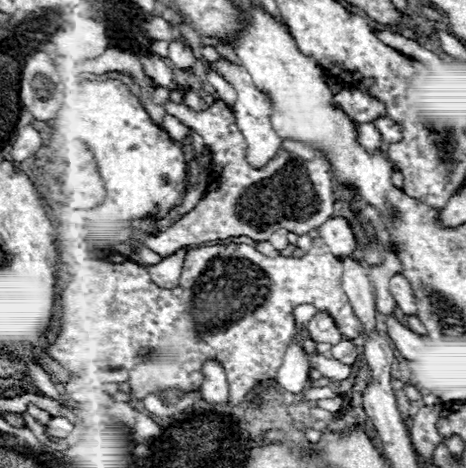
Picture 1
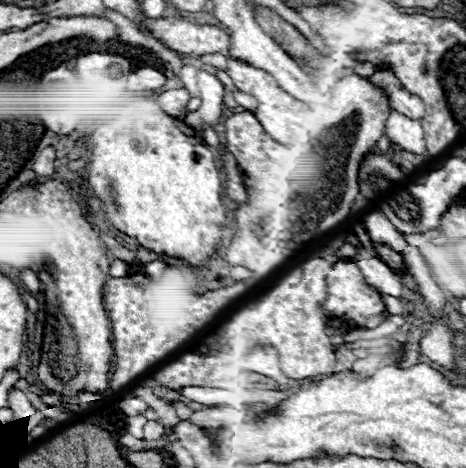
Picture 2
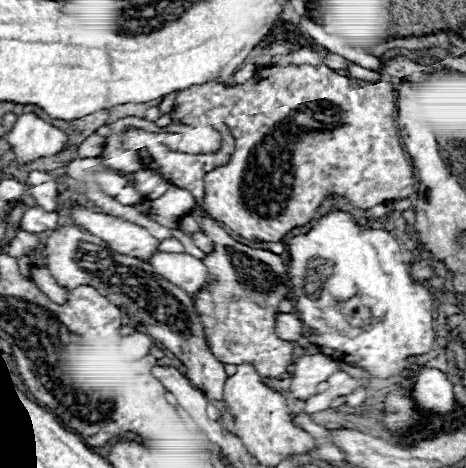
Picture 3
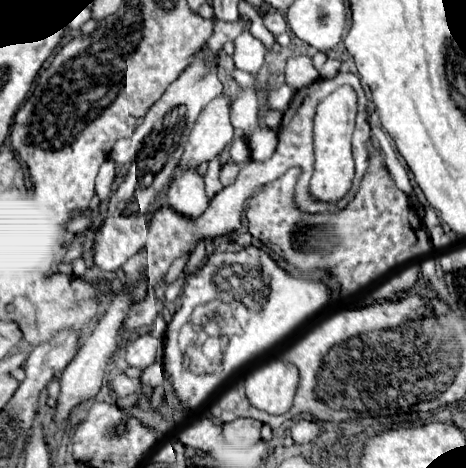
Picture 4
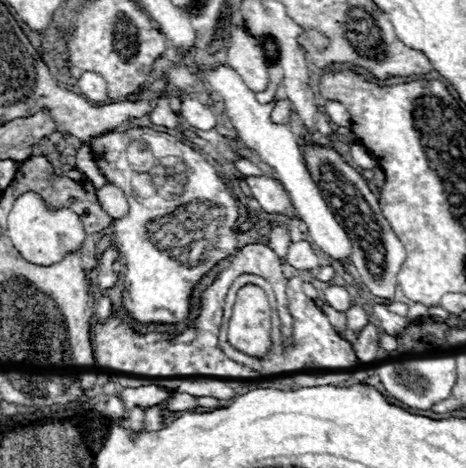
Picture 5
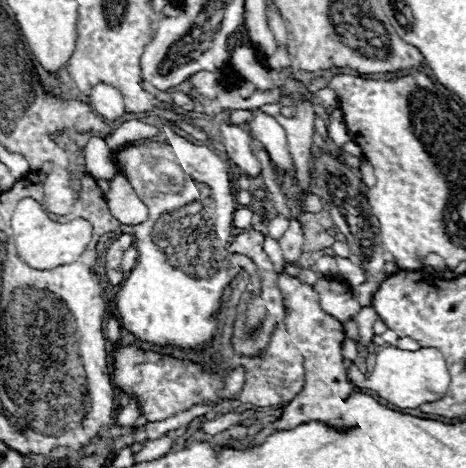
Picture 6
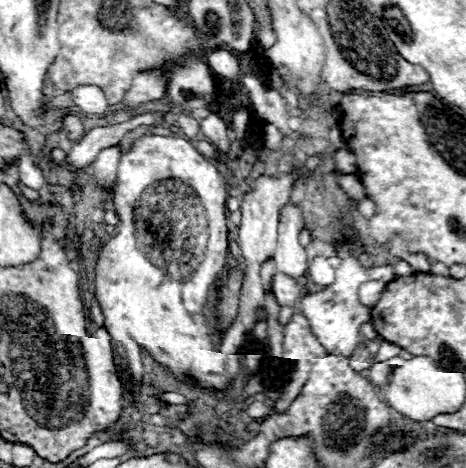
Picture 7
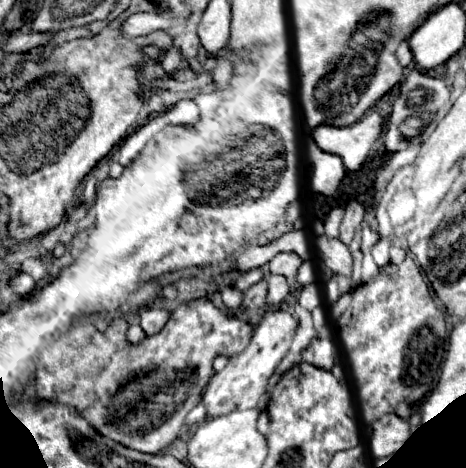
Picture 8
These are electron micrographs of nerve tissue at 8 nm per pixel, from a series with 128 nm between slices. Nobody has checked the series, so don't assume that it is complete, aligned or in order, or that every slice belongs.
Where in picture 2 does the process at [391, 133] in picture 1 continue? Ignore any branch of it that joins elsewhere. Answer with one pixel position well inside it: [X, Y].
[399, 99]

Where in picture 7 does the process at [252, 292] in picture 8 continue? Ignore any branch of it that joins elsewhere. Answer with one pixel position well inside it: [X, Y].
[287, 292]

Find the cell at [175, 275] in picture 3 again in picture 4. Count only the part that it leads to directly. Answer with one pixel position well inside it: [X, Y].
[187, 197]

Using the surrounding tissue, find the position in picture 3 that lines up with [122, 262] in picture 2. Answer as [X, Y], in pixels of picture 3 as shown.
[403, 219]

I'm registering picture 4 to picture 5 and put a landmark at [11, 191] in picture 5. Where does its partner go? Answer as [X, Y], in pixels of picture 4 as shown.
[256, 423]

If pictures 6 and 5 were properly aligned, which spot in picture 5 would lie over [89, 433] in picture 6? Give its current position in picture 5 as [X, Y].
[79, 406]

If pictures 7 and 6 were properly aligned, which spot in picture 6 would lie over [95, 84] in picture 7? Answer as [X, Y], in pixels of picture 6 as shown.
[120, 94]

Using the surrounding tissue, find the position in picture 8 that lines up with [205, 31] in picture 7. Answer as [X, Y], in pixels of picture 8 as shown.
[394, 100]

